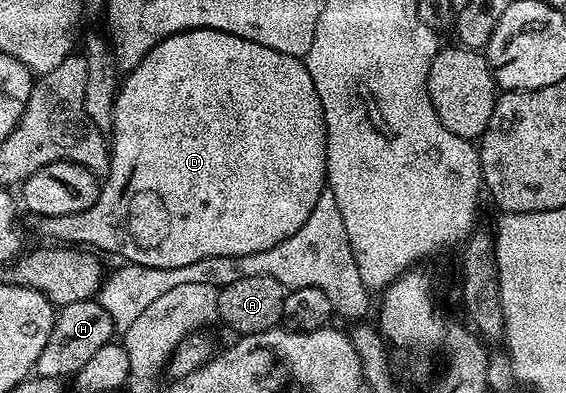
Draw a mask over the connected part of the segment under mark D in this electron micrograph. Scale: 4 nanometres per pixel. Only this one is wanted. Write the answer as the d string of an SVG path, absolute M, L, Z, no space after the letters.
M182 30L179 34L168 36L160 44L152 47L142 57L140 64L136 64L129 70L125 77L121 79L118 95L114 101L114 133L109 139L108 145L110 147L110 171L104 175L104 181L98 191L96 204L92 204L92 208L88 208L79 214L56 216L55 218L52 216L35 217L33 219L34 230L38 234L43 234L46 238L55 238L58 241L55 243L58 244L81 244L83 247L93 248L98 252L107 250L110 254L119 254L122 260L136 266L184 268L184 264L196 264L196 260L204 260L205 258L248 256L256 252L264 252L268 248L280 244L280 240L288 240L288 236L292 236L292 232L296 232L296 228L300 228L300 224L304 224L304 220L308 220L308 216L312 216L312 208L316 208L323 190L327 189L328 186L326 181L326 125L324 124L324 112L320 104L320 96L316 96L316 84L312 84L312 76L308 76L308 68L305 61L302 58L294 58L284 52L276 52L276 48L264 48L264 44L256 44L252 40L244 40L240 36L232 36L228 32L220 32L219 30Z

